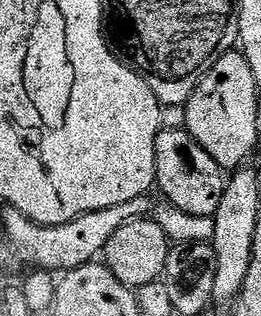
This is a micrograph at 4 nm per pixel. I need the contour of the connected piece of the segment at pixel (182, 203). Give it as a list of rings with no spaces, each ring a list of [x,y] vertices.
[[[161,128],[160,134],[156,136],[154,147],[154,163],[156,164],[155,188],[164,192],[163,200],[174,206],[178,211],[186,211],[186,215],[202,215],[203,217],[215,217],[218,211],[218,203],[222,203],[224,186],[226,184],[225,170],[220,168],[219,163],[210,159],[206,147],[194,139],[194,135],[188,133],[187,128],[166,129]]]

